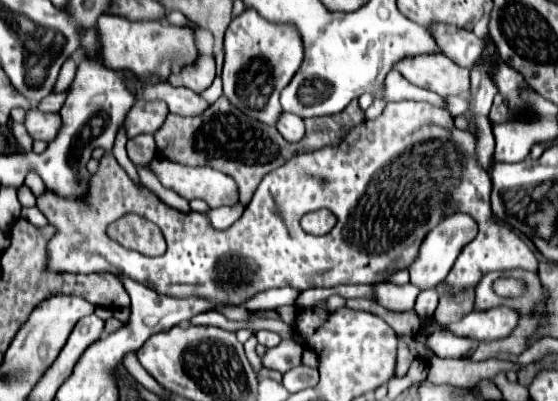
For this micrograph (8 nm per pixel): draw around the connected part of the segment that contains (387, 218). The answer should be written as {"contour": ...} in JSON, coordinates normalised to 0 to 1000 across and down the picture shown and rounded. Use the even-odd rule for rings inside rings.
{"contour":[[[740,252],[697,257],[686,287],[679,287],[676,297],[658,297],[636,322],[629,322],[629,332],[611,352],[608,367],[586,367],[568,372],[565,382],[529,387],[507,416],[478,431],[478,441],[471,441],[471,451],[464,456],[450,506],[439,516],[432,546],[400,576],[382,571],[367,531],[324,531],[303,516],[274,476],[242,456],[210,406],[203,382],[188,382],[177,397],[177,426],[159,446],[149,496],[116,496],[88,471],[66,491],[66,516],[88,546],[88,556],[102,566],[99,591],[88,601],[84,666],[102,681],[195,676],[249,701],[253,711],[281,726],[285,736],[315,743],[353,738],[382,756],[432,761],[453,736],[489,716],[522,711],[547,726],[557,716],[683,706],[711,676],[711,641],[726,626],[726,616],[751,601],[751,586],[762,586],[794,541],[826,526],[841,531],[855,551],[857,584],[826,626],[801,691],[781,713],[787,736],[794,736],[797,726],[815,731],[830,716],[851,716],[858,696],[876,676],[909,676],[923,666],[962,676],[962,646],[952,621],[919,576],[912,576],[905,556],[882,549],[876,506],[880,441],[855,406],[851,362],[851,337],[844,327],[823,327],[797,272],[790,277],[769,257]],[[568,521],[590,521],[604,541],[600,566],[575,591],[547,581],[536,561],[547,531]],[[228,531],[260,541],[289,571],[299,601],[299,626],[289,641],[260,641],[246,626],[217,616],[192,591],[192,561]]]}

